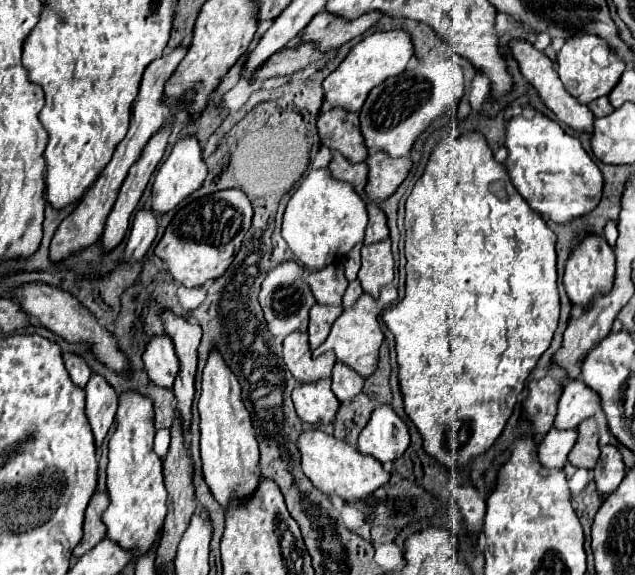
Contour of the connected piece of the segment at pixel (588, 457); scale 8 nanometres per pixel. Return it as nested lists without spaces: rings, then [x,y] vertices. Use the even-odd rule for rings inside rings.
[[[595,417],[585,419],[577,427],[577,441],[569,453],[569,461],[575,467],[583,469],[593,469],[599,459],[599,431],[597,431],[597,421]]]

